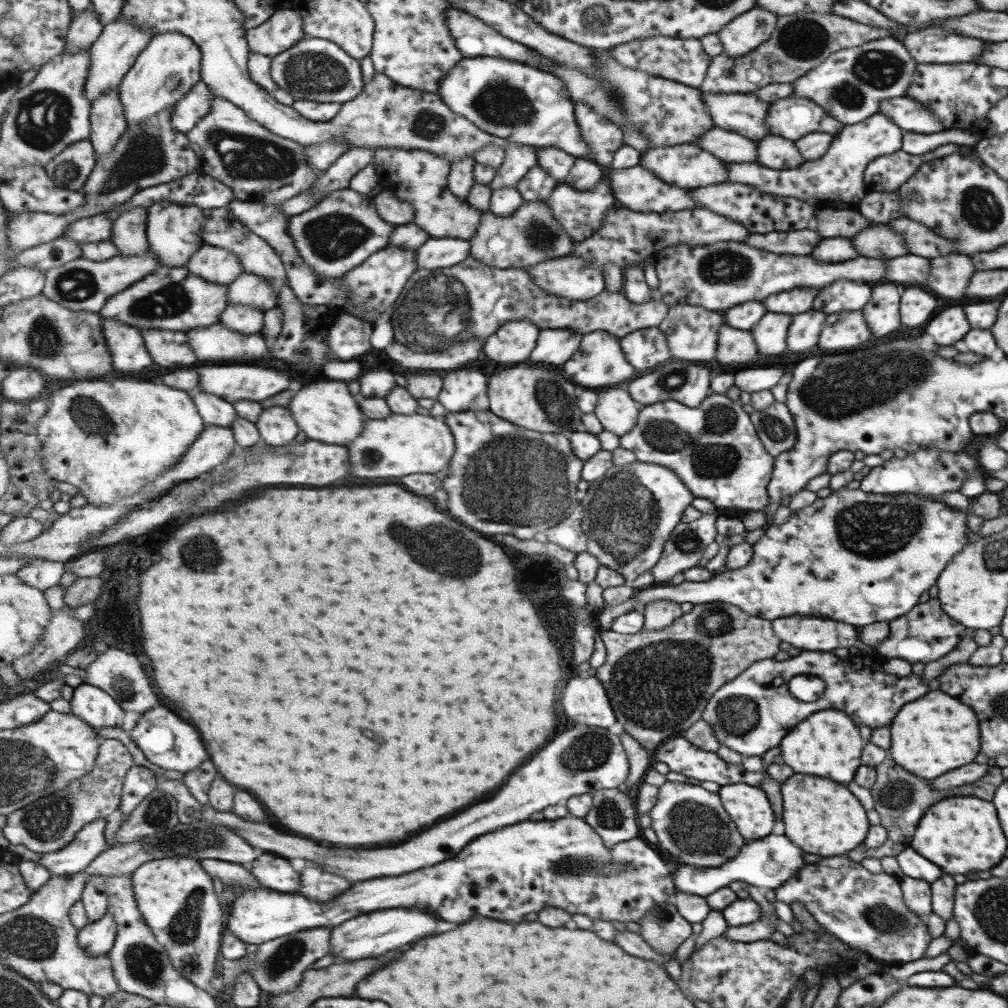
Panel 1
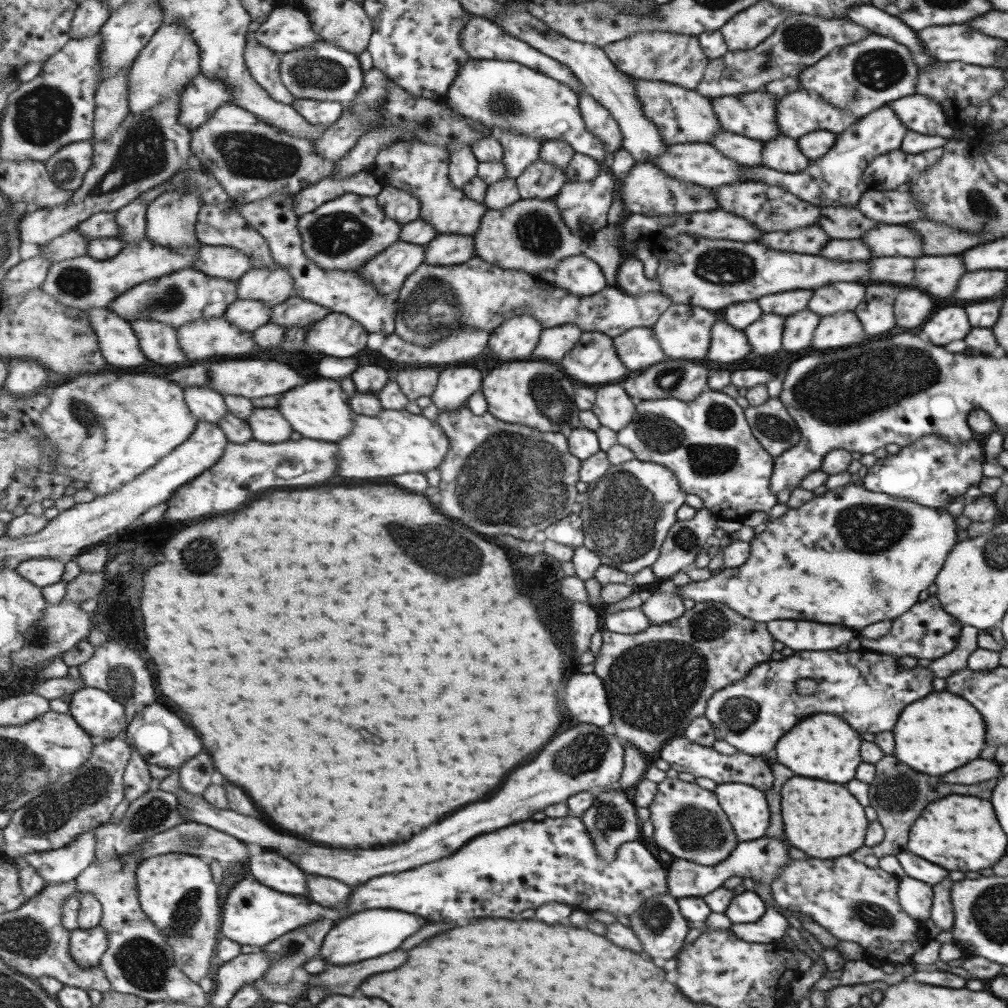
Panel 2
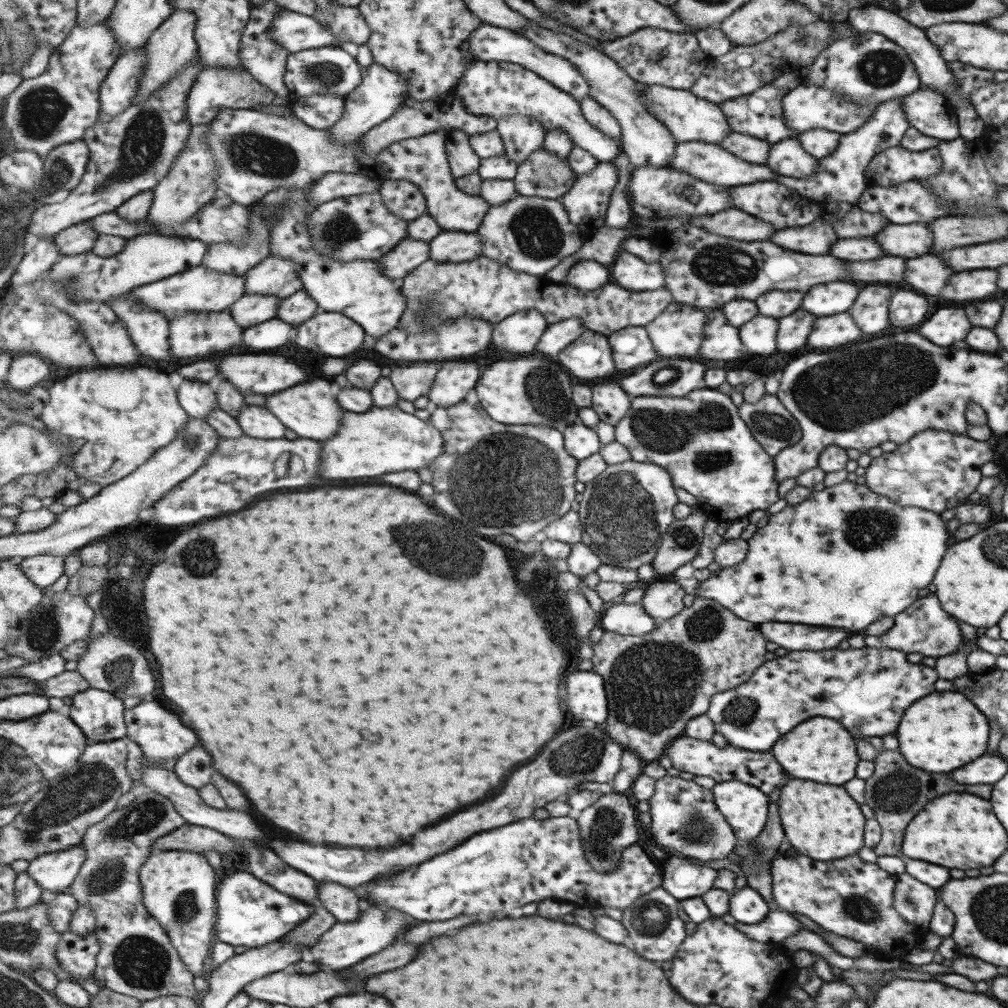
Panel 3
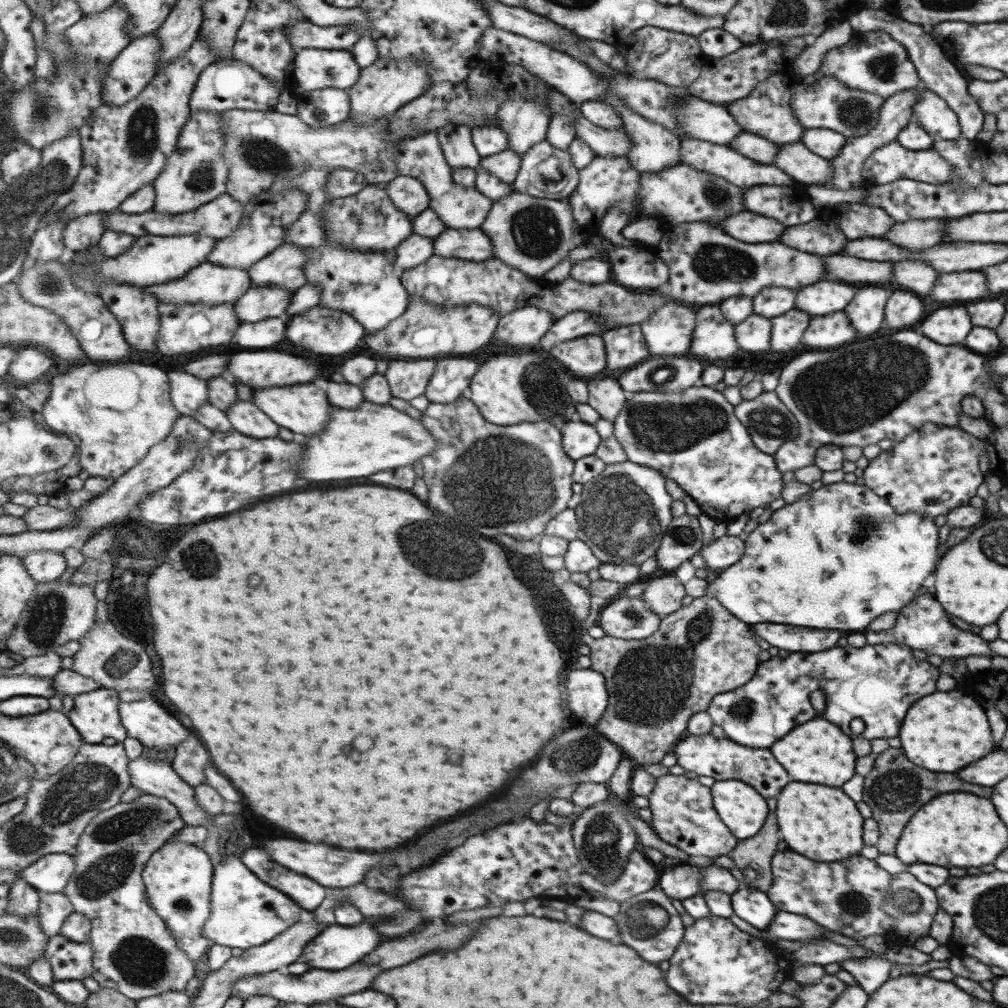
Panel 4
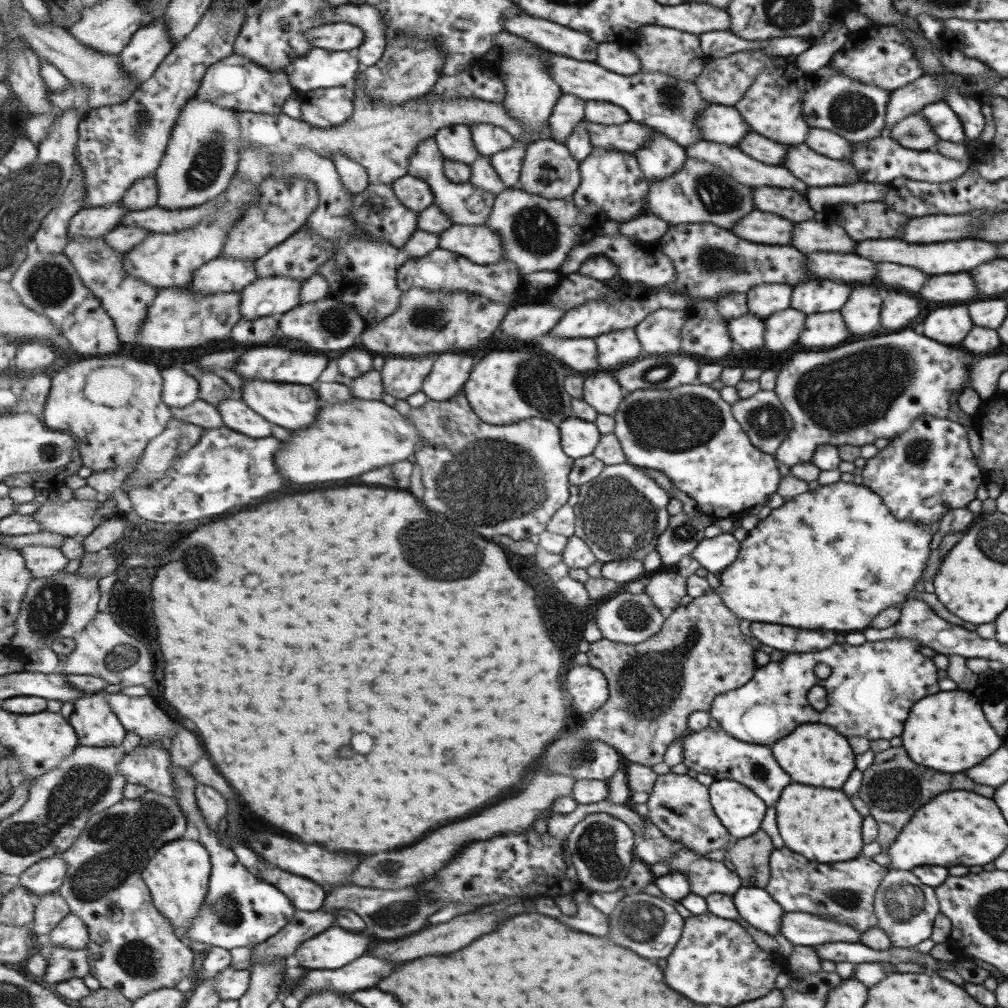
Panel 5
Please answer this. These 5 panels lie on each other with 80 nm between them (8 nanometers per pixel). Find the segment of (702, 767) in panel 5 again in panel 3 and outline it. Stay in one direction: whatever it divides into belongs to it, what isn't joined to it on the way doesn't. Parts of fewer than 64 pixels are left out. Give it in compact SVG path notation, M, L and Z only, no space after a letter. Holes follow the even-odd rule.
M683 736L675 739L669 746L665 756L673 761L674 768L679 771L690 772L697 776L709 776L718 782L727 780L739 780L743 784L761 788L761 792L769 794L775 790L775 786L781 786L785 778L781 778L781 766L773 760L773 756L765 752L751 752L743 748L735 748L730 744L720 748L709 740L697 740Z

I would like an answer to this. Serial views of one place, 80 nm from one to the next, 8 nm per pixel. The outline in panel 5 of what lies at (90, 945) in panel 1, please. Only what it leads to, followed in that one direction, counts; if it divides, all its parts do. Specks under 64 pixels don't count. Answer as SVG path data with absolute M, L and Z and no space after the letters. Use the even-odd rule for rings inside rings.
M61 946L42 948L41 954L48 960L48 970L45 977L35 979L39 983L55 986L73 978L85 978L91 975L91 966L87 949L73 950Z

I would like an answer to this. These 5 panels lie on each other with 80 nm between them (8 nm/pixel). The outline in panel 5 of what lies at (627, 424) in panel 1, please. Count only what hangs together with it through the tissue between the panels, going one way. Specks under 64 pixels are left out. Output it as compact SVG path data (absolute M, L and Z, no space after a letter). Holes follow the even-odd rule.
M599 372L597 376L587 378L584 399L600 414L615 416L626 397L623 390L611 374Z

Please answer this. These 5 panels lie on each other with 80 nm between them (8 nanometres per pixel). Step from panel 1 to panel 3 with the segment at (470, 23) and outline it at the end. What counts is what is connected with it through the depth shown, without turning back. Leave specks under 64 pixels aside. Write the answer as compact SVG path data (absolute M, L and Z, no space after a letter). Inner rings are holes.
M487 23L481 24L477 31L473 31L470 45L473 54L479 61L519 64L536 72L539 76L542 76L541 78L549 80L553 86L557 86L563 92L571 94L579 102L584 98L591 97L591 86L587 83L581 71L569 59L543 50L538 44L521 36L518 32L505 30L505 28L499 28Z

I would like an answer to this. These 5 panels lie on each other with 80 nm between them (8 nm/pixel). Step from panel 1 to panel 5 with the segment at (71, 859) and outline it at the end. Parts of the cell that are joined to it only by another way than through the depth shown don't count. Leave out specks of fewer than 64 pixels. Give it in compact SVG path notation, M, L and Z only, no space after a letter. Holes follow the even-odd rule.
M60 855L43 859L34 864L20 876L21 886L35 896L57 893L65 882L69 865Z

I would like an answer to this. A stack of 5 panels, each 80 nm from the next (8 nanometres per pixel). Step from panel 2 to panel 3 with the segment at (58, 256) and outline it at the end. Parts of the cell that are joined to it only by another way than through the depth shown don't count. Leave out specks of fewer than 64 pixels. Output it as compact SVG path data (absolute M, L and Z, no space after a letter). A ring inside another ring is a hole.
M84 220L57 235L56 245L63 256L91 253L99 236L92 222Z

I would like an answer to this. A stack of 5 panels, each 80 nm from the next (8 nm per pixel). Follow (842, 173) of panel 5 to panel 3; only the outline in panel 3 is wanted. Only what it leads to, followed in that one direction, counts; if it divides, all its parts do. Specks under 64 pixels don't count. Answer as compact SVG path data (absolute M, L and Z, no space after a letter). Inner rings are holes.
M793 138L771 144L769 156L765 162L765 166L769 166L773 172L783 174L783 176L795 176L795 178L813 174L817 165L817 160L813 156L805 154L803 148L799 146L799 142Z

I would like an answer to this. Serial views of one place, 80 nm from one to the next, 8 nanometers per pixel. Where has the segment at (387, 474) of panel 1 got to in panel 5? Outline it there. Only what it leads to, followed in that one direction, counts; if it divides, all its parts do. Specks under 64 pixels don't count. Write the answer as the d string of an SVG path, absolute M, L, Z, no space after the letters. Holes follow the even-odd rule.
M359 398L345 404L327 404L313 428L290 434L293 438L284 444L285 452L277 456L277 466L293 484L349 480L387 464L407 461L426 444L413 421L394 406L381 400Z

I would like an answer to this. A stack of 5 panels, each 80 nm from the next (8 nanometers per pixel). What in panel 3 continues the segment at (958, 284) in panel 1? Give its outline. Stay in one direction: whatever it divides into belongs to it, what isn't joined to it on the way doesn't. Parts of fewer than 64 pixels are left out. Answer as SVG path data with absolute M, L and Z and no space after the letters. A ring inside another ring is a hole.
M925 254L909 262L905 260L905 274L903 274L905 284L909 282L913 290L919 290L923 294L937 296L949 276L951 276L951 268L941 258Z

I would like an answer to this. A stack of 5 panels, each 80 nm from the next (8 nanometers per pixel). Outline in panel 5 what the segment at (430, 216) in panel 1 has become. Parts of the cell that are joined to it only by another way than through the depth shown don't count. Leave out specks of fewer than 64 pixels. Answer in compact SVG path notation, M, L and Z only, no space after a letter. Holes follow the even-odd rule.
M426 138L420 142L416 153L411 156L408 174L420 178L429 184L435 195L435 204L447 216L450 216L450 219L455 222L455 225L485 225L496 202L496 195L493 195L491 192L485 192L471 181L452 181L446 175L444 169L445 161L446 158L441 152L435 138Z

